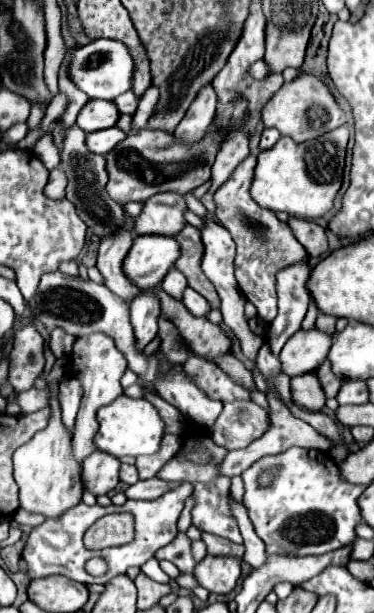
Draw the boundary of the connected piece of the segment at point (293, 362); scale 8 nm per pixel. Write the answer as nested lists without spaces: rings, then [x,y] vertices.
[[[317,327],[311,331],[297,331],[279,353],[283,373],[295,377],[315,371],[315,367],[327,359],[331,341],[331,335],[319,331]]]

